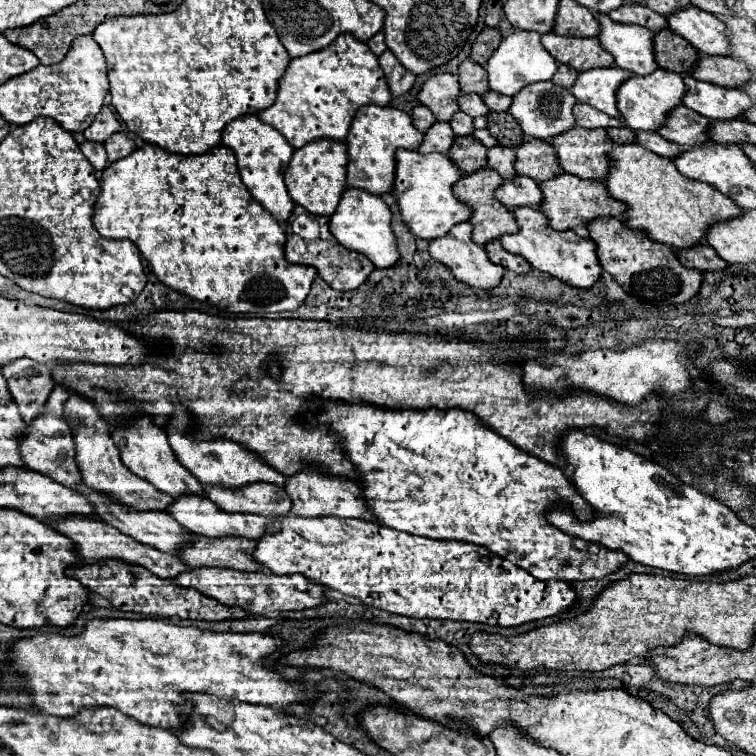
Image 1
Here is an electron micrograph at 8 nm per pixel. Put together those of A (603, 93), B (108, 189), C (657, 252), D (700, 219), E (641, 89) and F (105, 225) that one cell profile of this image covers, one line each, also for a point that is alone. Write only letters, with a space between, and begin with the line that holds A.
A
B F
C
D
E

